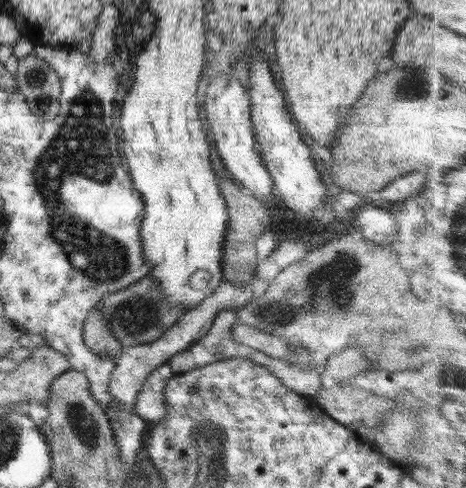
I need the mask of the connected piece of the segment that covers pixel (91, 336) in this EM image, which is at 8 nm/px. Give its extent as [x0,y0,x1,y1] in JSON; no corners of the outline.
[83,306,123,359]

